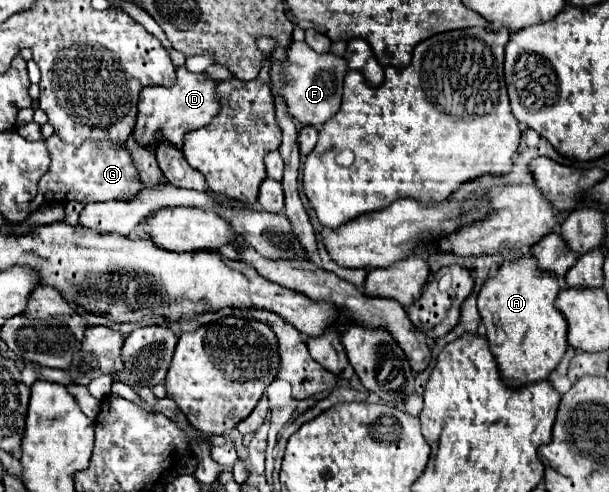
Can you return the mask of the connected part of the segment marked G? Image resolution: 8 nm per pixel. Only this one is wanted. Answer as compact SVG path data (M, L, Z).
M51 136L45 140L51 164L49 170L39 180L37 196L29 202L31 210L37 210L45 204L65 204L77 200L81 204L91 202L107 202L107 200L131 200L143 190L143 182L137 178L137 168L131 160L131 152L125 146L113 146L111 142L93 144L93 140L85 140L79 148L59 140L59 136Z

